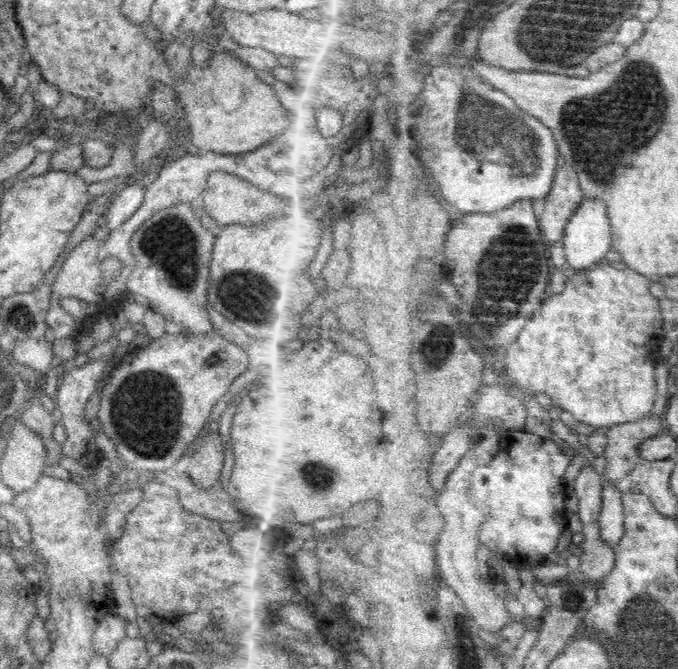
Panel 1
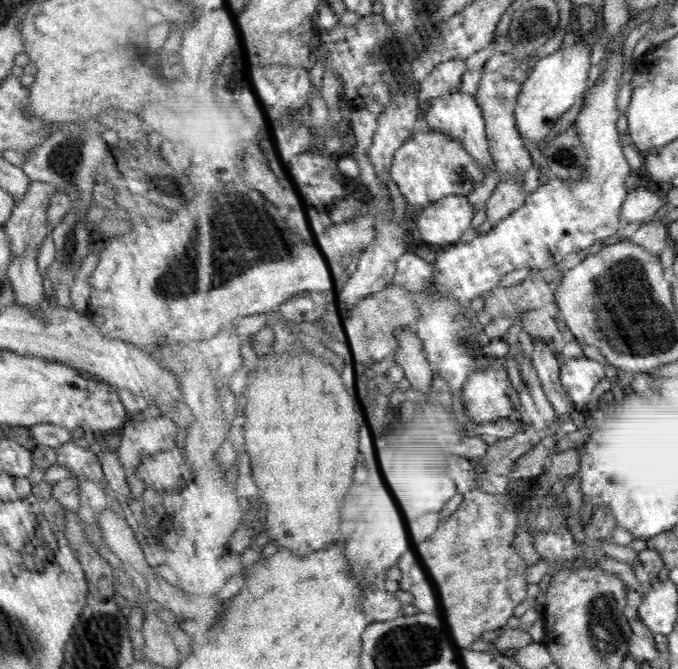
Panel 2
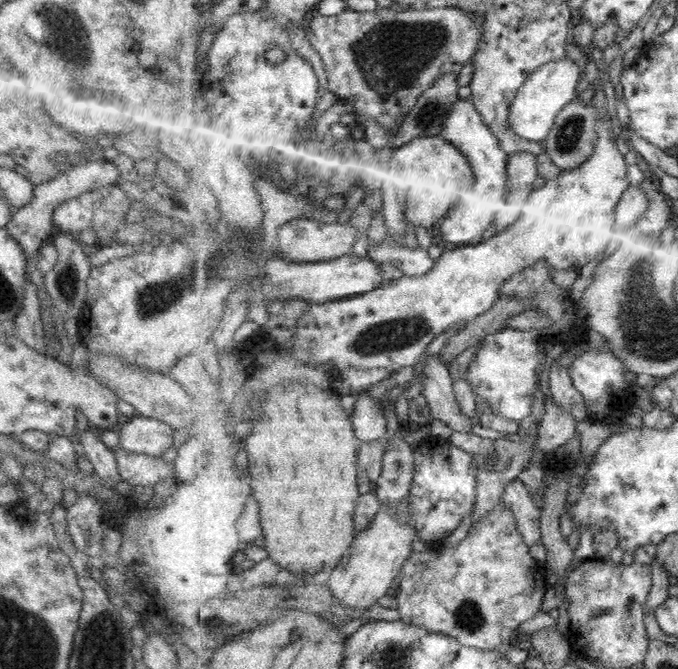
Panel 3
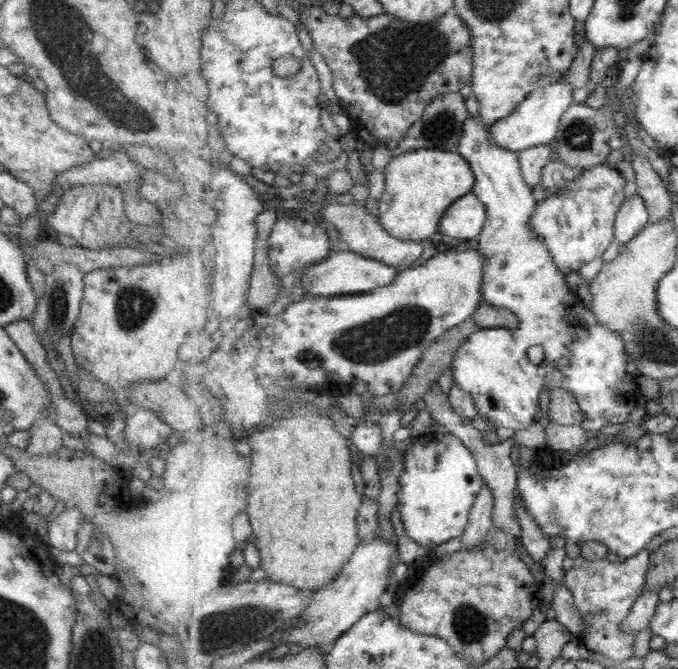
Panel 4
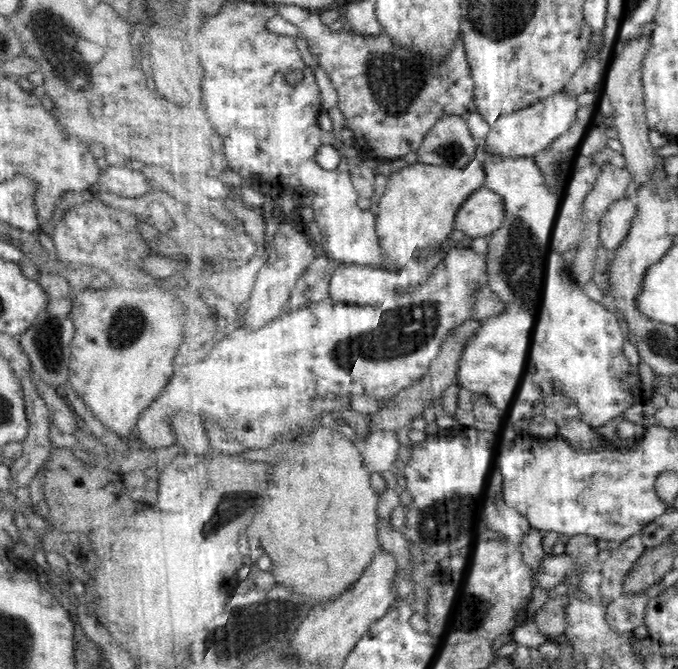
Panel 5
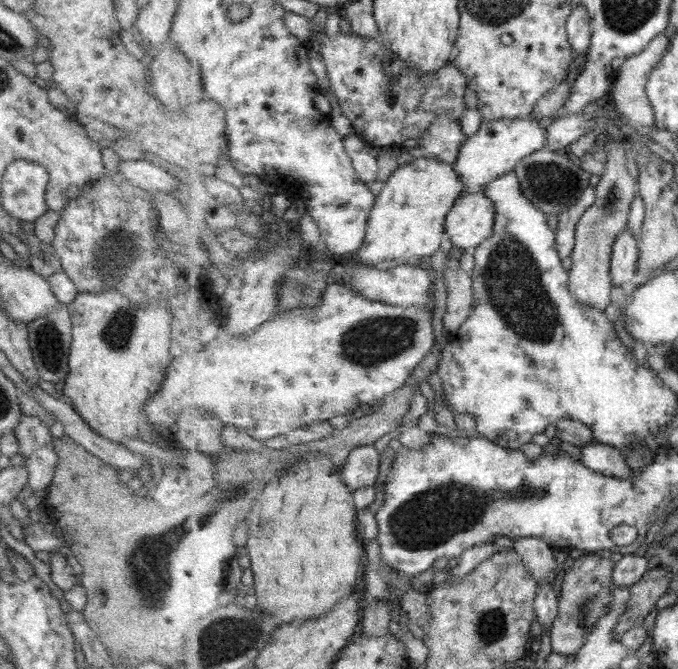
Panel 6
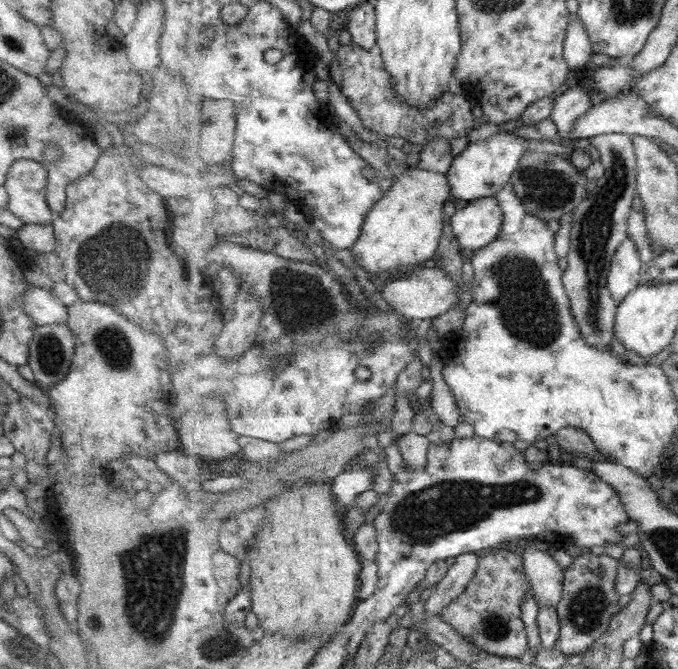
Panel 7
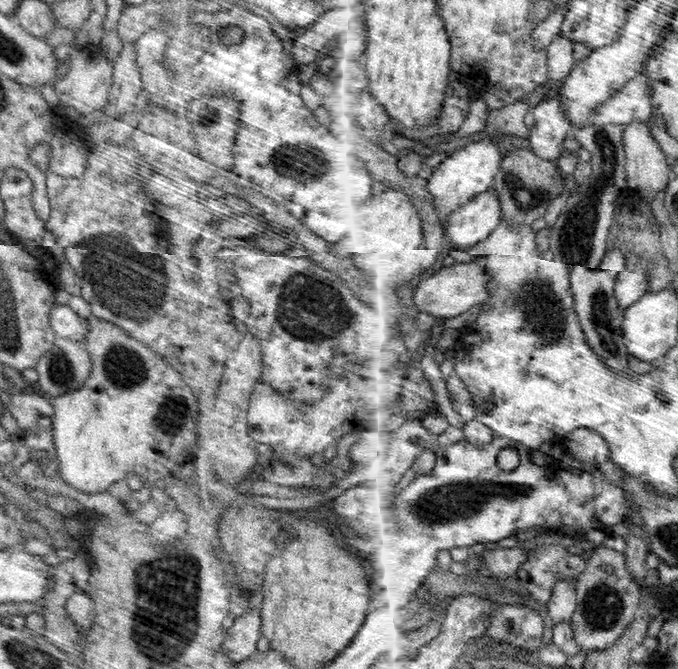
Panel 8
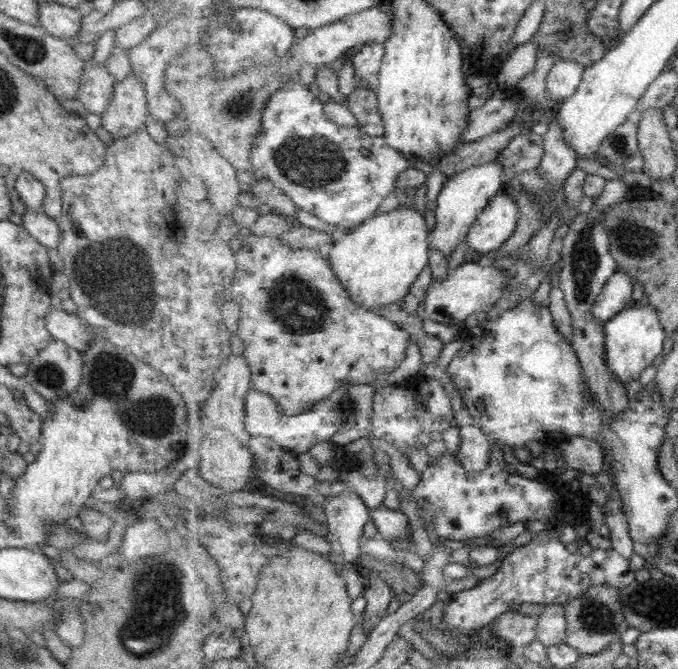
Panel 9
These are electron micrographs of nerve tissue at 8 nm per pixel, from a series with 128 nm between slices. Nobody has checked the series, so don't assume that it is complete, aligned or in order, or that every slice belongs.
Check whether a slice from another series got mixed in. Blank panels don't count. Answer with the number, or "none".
1

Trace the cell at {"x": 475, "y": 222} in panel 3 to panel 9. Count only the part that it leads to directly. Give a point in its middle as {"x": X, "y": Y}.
{"x": 498, "y": 223}

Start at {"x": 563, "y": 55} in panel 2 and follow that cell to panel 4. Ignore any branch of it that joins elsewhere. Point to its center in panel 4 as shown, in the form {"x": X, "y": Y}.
{"x": 536, "y": 122}

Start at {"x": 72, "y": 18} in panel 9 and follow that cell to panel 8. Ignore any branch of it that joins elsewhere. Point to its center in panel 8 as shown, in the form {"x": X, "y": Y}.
{"x": 36, "y": 19}

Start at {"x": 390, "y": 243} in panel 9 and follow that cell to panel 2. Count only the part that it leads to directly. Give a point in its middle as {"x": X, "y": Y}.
{"x": 432, "y": 167}

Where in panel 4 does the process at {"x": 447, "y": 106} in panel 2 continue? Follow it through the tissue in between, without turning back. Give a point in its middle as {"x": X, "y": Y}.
{"x": 580, "y": 354}

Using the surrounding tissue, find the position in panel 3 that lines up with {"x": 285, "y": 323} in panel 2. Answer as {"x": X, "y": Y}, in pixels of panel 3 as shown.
{"x": 280, "y": 329}

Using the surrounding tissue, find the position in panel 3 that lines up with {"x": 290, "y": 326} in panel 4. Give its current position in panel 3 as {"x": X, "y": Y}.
{"x": 296, "y": 328}

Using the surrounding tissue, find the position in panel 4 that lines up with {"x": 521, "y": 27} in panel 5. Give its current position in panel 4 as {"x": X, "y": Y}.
{"x": 515, "y": 15}

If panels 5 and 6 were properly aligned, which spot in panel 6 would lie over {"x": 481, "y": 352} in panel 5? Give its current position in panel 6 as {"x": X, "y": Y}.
{"x": 465, "y": 357}

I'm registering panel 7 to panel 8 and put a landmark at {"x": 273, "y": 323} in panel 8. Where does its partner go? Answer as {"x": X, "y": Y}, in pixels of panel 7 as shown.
{"x": 261, "y": 318}

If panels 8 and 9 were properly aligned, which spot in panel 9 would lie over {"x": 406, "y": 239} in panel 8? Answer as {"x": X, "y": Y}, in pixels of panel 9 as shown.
{"x": 418, "y": 244}

